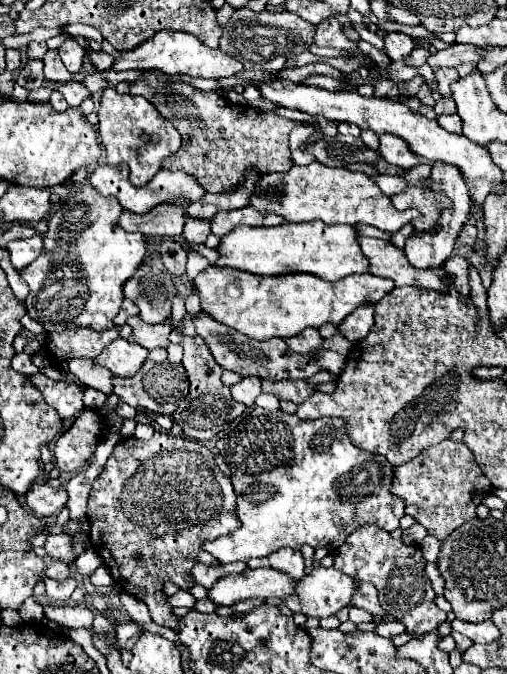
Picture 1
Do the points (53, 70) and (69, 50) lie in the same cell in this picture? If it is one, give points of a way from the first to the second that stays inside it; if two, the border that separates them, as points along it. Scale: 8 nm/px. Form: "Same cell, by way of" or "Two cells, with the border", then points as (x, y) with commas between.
Two cells, with the border (57, 50), (58, 55), (60, 55), (60, 59), (62, 60), (62, 63), (64, 63), (65, 65), (65, 68), (75, 76)

